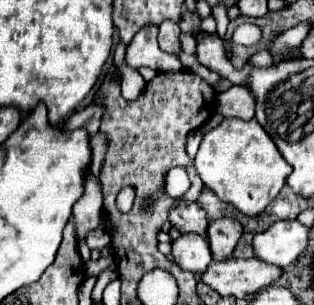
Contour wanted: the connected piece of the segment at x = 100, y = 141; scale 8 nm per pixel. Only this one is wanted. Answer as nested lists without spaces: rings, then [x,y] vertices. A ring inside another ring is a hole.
[[[96,133],[92,139],[90,139],[90,147],[92,147],[92,173],[98,175],[100,173],[100,167],[102,167],[102,161],[104,161],[104,155],[106,155],[106,137],[102,133]]]

